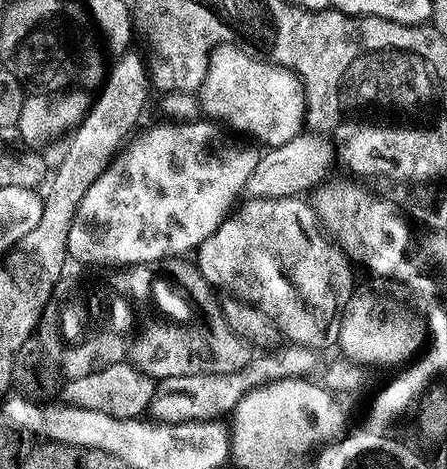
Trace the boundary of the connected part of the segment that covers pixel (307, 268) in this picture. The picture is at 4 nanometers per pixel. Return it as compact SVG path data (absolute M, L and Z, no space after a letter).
M295 197L293 199L249 199L243 202L244 205L238 212L235 210L233 213L228 214L218 224L217 229L196 248L196 262L200 273L207 279L211 287L227 295L235 295L238 299L243 299L245 303L251 303L256 309L260 309L260 313L264 313L274 322L276 329L282 334L283 340L299 343L302 347L323 349L322 347L328 346L329 343L331 345L337 344L344 305L348 305L352 293L356 290L356 282L354 283L355 268L350 260L346 258L342 248L324 230L318 218L317 210L311 204L309 207L304 200L305 198Z

